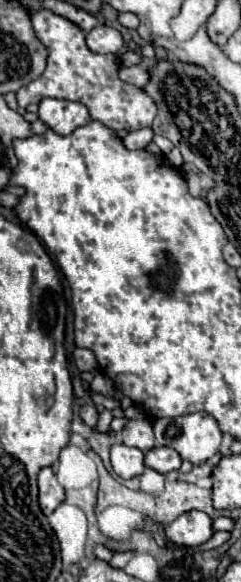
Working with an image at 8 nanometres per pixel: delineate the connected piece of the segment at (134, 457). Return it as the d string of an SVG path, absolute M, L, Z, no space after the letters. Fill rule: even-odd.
M115 444L111 448L111 464L113 464L113 470L121 478L139 476L145 470L143 458L145 458L145 454L139 448L131 448L131 446L123 446L123 444Z

